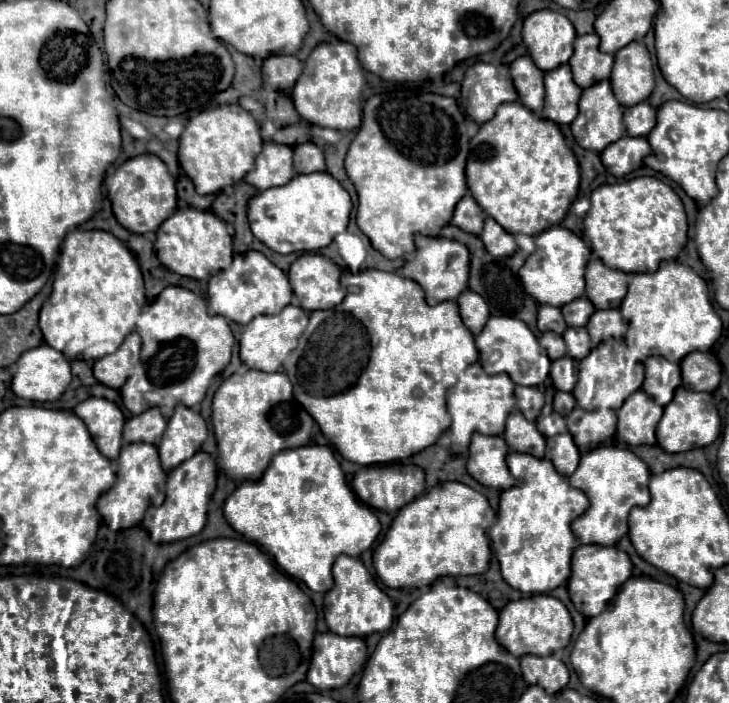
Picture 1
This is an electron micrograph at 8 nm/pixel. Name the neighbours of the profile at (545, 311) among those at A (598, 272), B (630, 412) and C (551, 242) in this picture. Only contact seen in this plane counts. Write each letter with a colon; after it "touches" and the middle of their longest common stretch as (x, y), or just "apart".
A: apart
B: apart
C: touches (551, 305)

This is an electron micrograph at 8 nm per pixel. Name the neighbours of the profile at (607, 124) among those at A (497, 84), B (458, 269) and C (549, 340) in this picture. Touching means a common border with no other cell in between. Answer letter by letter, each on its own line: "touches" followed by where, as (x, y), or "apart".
A: apart
B: apart
C: apart

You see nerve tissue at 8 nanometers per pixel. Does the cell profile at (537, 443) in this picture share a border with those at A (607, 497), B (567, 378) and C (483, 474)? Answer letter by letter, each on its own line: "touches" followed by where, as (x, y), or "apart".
A: apart
B: apart
C: touches (506, 442)

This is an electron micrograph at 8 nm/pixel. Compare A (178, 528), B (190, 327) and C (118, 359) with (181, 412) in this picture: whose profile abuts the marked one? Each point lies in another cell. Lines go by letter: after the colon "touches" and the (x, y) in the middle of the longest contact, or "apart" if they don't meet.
A: touches (185, 460)
B: touches (183, 405)
C: apart

